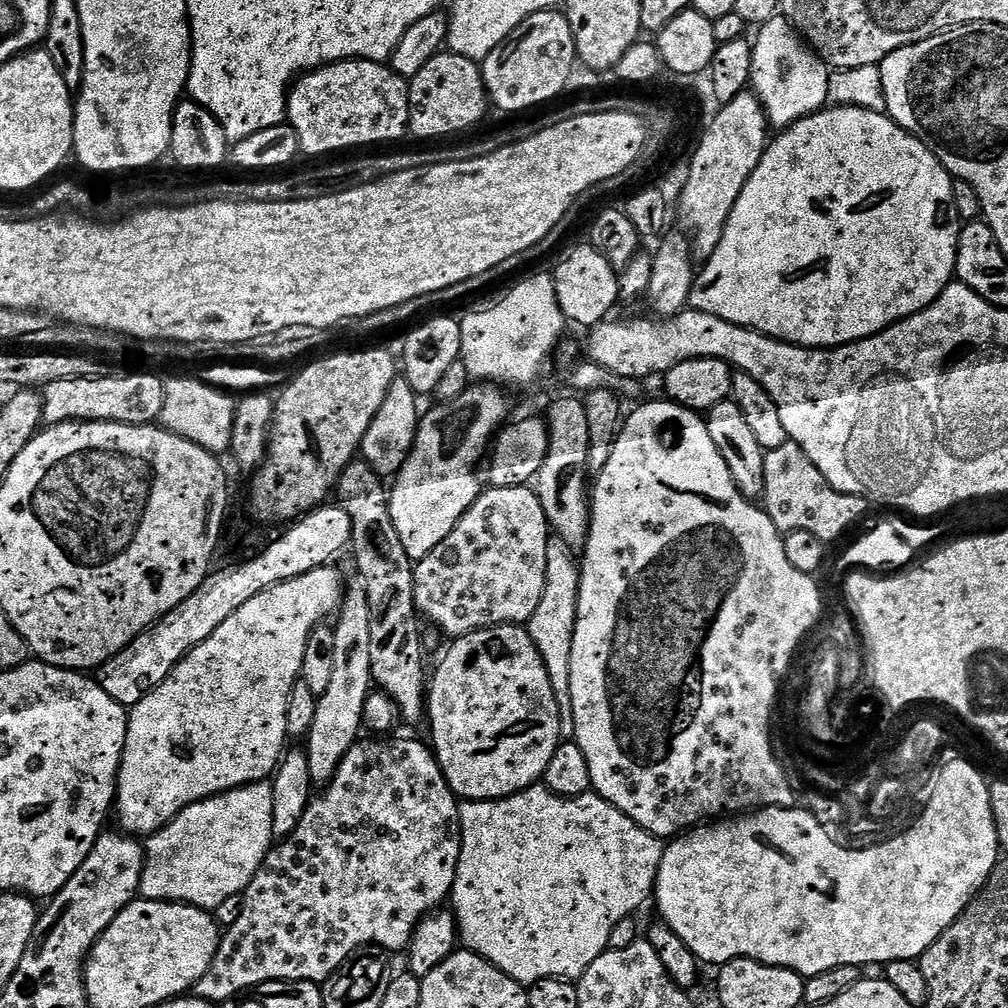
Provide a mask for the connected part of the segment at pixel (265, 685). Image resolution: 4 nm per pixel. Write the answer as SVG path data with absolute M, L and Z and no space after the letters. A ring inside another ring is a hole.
M325 566L310 570L293 580L287 580L281 584L270 586L262 590L262 594L254 594L250 602L238 606L206 642L194 646L174 666L174 670L159 684L142 702L131 705L128 714L128 734L126 746L124 747L124 758L120 763L120 773L116 779L116 802L115 811L120 811L120 820L124 823L123 829L130 834L151 834L159 832L165 828L179 812L186 810L192 804L199 800L208 800L211 796L221 796L223 792L229 792L235 788L241 788L247 784L258 784L267 781L279 769L282 757L285 755L286 747L284 743L290 740L288 734L288 703L291 700L291 694L296 685L296 681L301 679L304 670L304 659L306 658L307 644L312 631L317 625L323 625L328 620L327 616L335 617L339 613L346 595L346 583L340 577L340 572L334 566Z

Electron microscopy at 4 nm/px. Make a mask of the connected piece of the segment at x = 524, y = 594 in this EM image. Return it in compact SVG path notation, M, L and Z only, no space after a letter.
M510 485L505 488L490 486L485 487L477 500L472 503L470 510L466 510L466 514L462 514L462 518L454 526L454 530L450 530L450 534L446 534L446 538L438 546L432 548L430 555L423 557L415 565L416 573L416 606L423 610L428 616L448 635L448 638L465 636L471 632L477 632L480 628L491 628L494 624L518 624L523 625L532 617L533 609L530 602L535 601L541 594L542 577L545 575L547 566L547 544L550 537L550 525L546 514L542 510L542 502L536 497L535 491L531 487L520 485Z

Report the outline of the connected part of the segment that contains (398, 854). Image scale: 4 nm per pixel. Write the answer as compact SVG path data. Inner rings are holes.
M393 735L391 738L361 738L344 756L333 774L331 780L323 785L321 794L313 795L308 803L306 814L302 816L298 826L283 837L268 853L264 865L254 874L247 888L242 893L244 905L236 916L236 921L223 933L220 948L216 952L210 970L196 984L194 992L203 1000L219 1002L219 1000L232 1000L239 992L255 990L258 985L275 980L315 980L327 982L336 975L354 952L366 944L380 944L383 948L393 950L407 949L412 943L412 936L416 933L420 921L425 916L437 911L443 900L447 901L452 894L452 887L456 881L456 871L460 861L460 806L444 771L440 769L440 761L436 759L435 751L427 743L420 740L407 740L404 736Z

